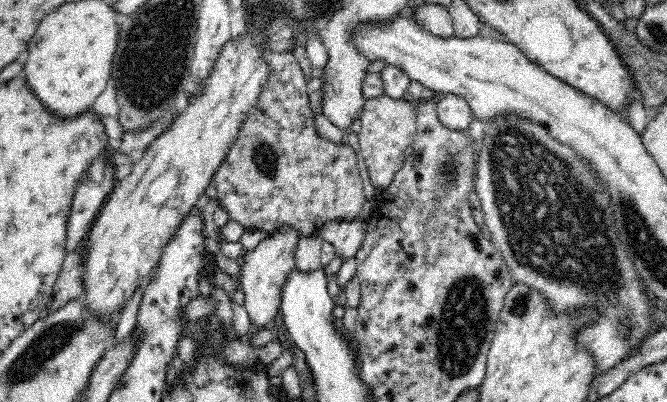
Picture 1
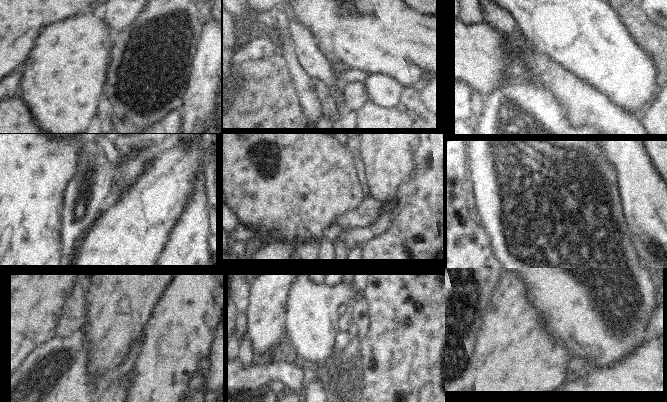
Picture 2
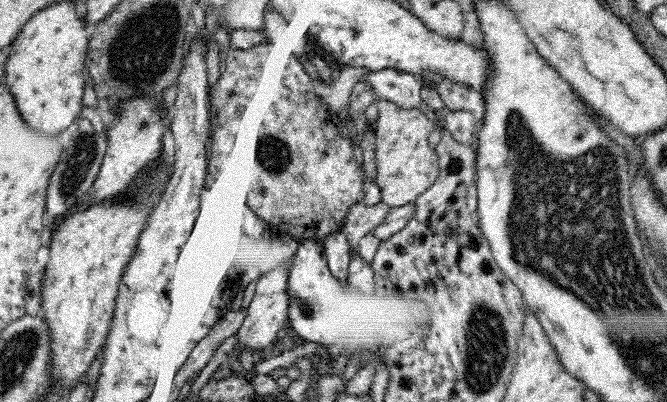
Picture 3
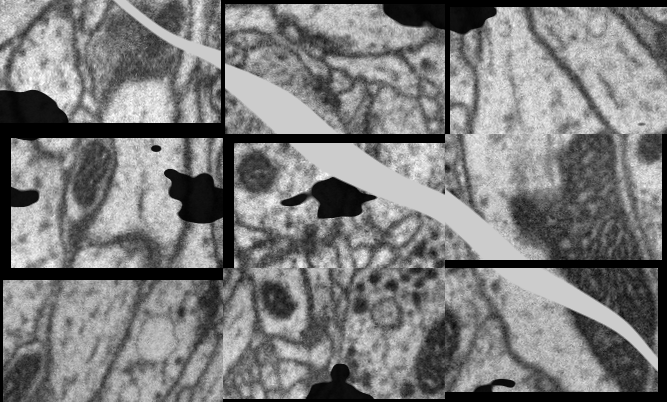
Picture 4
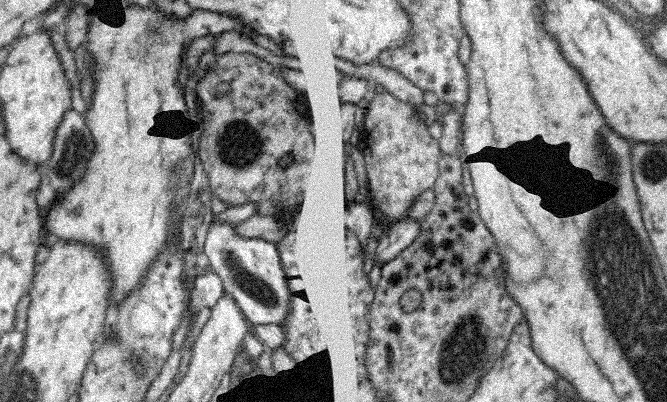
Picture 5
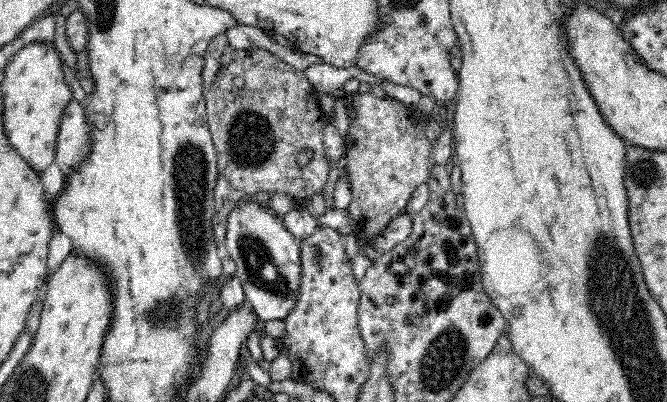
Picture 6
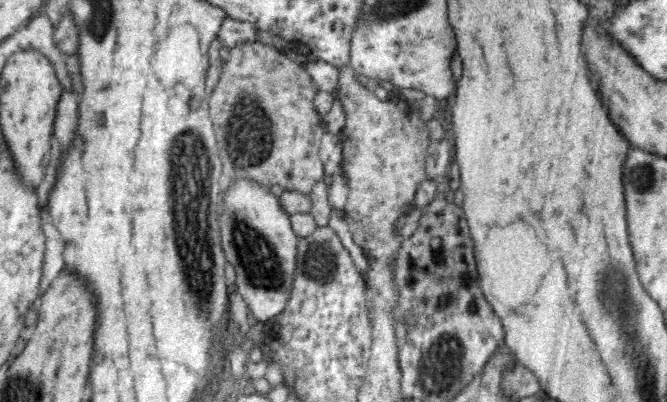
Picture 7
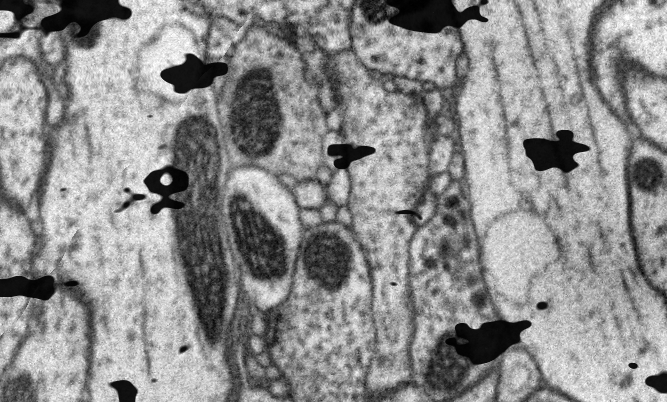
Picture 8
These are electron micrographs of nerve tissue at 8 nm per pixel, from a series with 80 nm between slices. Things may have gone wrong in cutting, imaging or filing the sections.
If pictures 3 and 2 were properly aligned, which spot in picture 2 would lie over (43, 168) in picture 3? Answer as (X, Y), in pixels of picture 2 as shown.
(49, 182)

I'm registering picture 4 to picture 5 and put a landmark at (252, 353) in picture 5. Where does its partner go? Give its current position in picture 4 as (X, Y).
(253, 361)

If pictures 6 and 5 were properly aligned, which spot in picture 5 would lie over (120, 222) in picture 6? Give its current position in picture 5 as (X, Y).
(102, 224)

